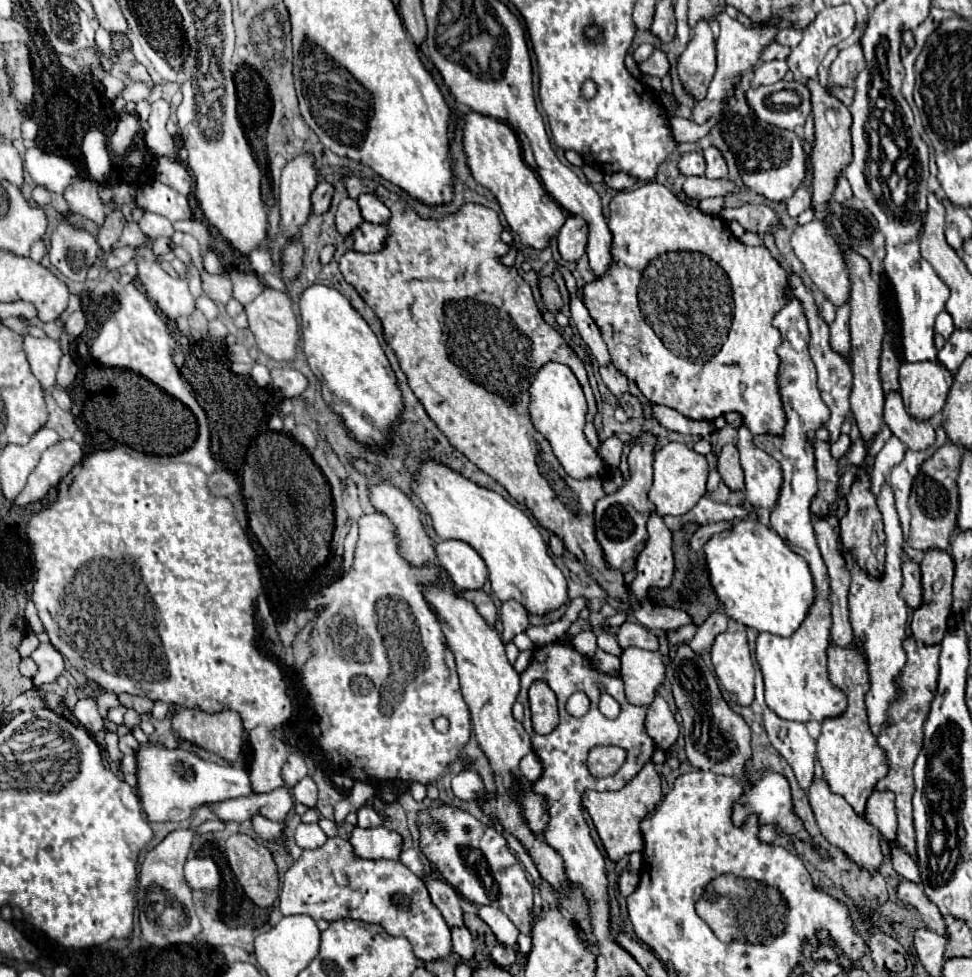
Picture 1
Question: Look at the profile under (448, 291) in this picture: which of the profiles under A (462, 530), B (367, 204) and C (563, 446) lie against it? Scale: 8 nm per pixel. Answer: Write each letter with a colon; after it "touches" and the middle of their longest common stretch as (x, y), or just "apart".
A: touches (530, 515)
B: touches (378, 200)
C: touches (584, 425)

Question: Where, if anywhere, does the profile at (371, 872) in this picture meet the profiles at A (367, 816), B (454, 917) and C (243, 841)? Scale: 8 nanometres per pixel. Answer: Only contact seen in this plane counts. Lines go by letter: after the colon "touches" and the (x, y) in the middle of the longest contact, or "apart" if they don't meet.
A: apart
B: touches (436, 906)
C: touches (279, 891)

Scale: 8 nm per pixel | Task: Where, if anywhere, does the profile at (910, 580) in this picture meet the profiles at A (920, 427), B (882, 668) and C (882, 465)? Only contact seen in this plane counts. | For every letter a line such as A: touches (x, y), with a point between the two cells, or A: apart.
A: apart
B: touches (901, 586)
C: apart

